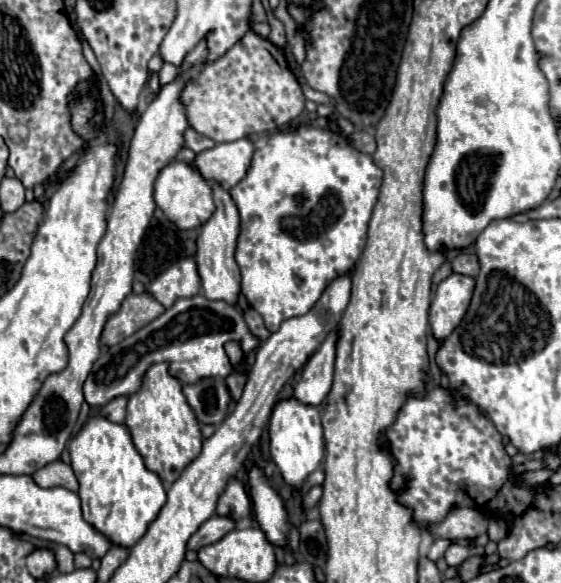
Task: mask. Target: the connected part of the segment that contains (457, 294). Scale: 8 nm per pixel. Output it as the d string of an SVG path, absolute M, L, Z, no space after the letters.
M458 273L448 275L436 285L430 305L430 329L436 341L444 341L462 321L472 299L472 289L474 279Z

